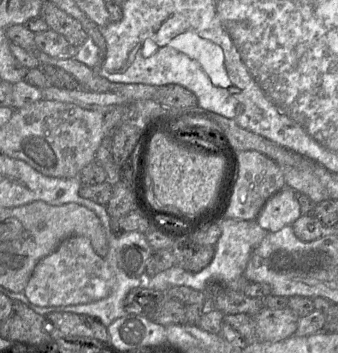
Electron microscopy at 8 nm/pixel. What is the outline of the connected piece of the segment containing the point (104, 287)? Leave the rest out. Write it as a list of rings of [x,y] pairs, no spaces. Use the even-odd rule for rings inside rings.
[[[72,236],[64,240],[50,255],[36,265],[24,294],[40,307],[87,304],[107,297],[116,283],[116,276],[107,260],[95,253],[85,236]]]

